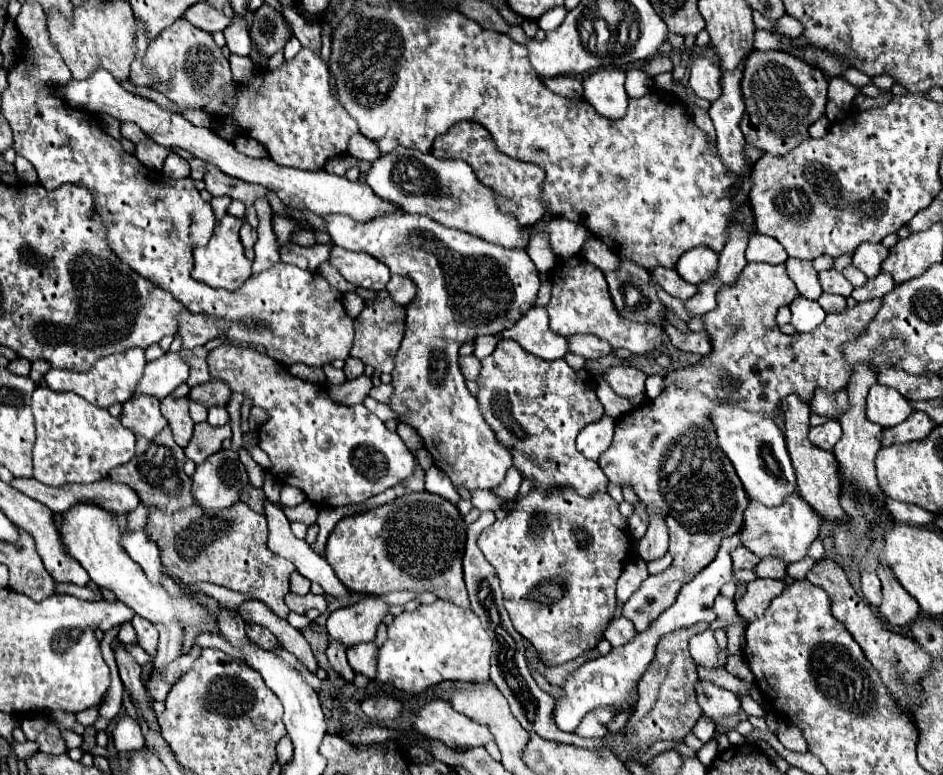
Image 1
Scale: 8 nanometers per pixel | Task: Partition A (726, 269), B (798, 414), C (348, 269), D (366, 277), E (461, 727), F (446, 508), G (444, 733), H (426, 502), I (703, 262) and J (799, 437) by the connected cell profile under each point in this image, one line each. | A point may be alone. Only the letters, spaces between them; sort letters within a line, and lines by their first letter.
A
B J
C D
E G
F H
I

